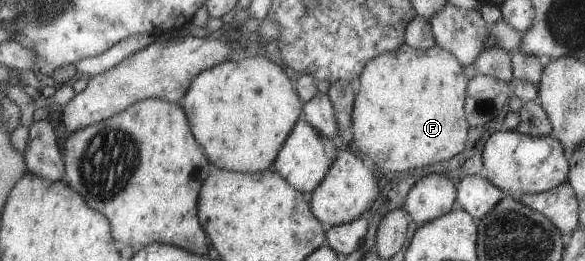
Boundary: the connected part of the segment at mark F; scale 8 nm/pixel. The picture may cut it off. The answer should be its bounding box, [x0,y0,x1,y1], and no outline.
[350,45,469,172]

